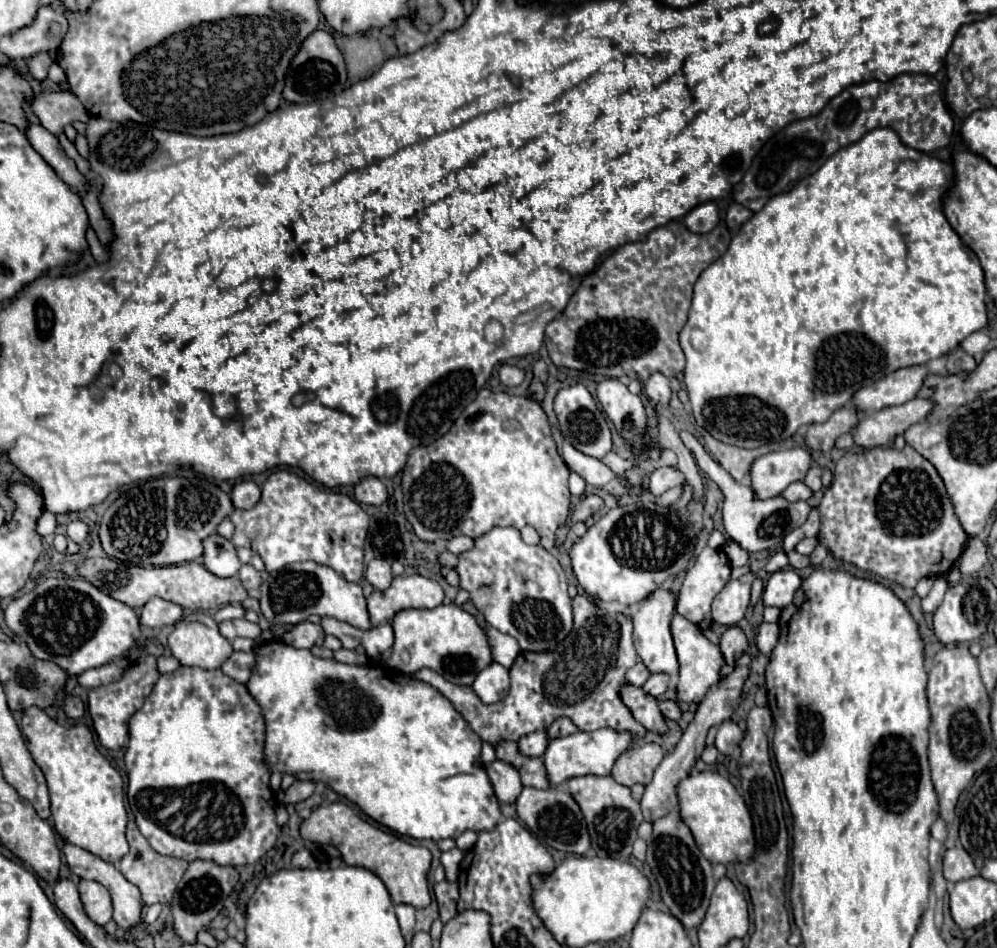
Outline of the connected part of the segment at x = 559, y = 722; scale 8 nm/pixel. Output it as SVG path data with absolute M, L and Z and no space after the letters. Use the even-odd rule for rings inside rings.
M559 717L559 719L555 719L553 725L549 727L547 737L549 737L549 739L559 739L559 737L571 735L571 733L575 733L575 731L577 731L577 727L573 725L571 719L567 719L567 717Z

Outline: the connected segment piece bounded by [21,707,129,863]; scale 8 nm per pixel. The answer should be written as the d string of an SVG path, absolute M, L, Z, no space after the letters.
M29 707L21 721L31 757L49 779L53 827L63 843L73 843L107 863L117 863L129 851L125 839L127 811L123 803L123 779L119 771L99 753L91 729L83 723L63 727L37 707Z

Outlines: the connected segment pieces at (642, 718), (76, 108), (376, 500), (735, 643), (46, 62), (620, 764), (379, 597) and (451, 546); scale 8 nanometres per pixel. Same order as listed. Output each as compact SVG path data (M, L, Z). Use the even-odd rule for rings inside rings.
M631 683L621 685L621 701L631 709L635 721L639 721L647 731L665 733L665 719L659 713L657 699L643 693L641 687L635 687Z
M71 91L39 93L31 103L31 109L39 117L41 125L45 125L45 129L55 137L63 133L65 125L91 119L87 109L83 109L83 103Z
M363 477L355 485L355 499L367 505L381 505L387 501L387 489L377 477Z
M733 625L733 627L727 627L727 631L723 633L719 647L725 657L725 663L735 663L743 653L747 653L749 641L747 641L747 635L741 631L741 627Z
M39 53L39 55L29 59L29 73L33 75L33 79L41 79L43 81L43 79L47 79L49 65L51 65L51 59L49 57L41 57L41 53Z
M639 743L615 761L611 777L625 787L631 787L635 783L647 785L651 783L653 771L663 761L663 757L665 751L657 743Z
M421 575L395 577L389 589L373 591L373 595L367 597L369 619L373 625L389 623L403 609L433 609L441 603L441 585Z
M453 537L451 541L447 541L445 543L445 547L451 551L451 553L463 553L463 551L467 551L467 549L471 549L473 547L473 539L471 537Z

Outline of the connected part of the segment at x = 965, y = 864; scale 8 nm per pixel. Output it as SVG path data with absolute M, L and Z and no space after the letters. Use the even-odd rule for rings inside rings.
M959 843L945 851L945 855L943 855L943 873L945 873L945 879L951 881L951 883L957 883L957 881L979 875L973 859L969 857L969 853Z

